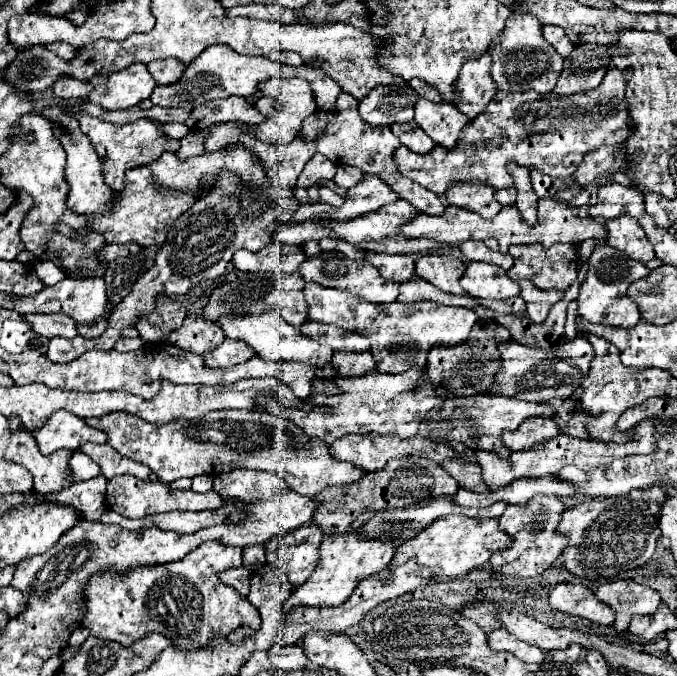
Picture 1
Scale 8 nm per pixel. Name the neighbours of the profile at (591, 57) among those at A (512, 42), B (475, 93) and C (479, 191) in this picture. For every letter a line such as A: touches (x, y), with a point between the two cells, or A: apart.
A: touches (559, 74)
B: apart
C: apart

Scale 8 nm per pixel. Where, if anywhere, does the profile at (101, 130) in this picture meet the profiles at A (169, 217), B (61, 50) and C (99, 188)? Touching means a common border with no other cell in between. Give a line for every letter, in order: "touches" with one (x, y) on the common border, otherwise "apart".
A: touches (125, 173)
B: apart
C: touches (95, 152)

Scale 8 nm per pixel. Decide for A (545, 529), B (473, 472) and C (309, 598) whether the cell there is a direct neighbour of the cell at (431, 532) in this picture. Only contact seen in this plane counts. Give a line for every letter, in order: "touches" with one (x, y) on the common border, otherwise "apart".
A: touches (507, 534)
B: apart
C: touches (392, 558)

